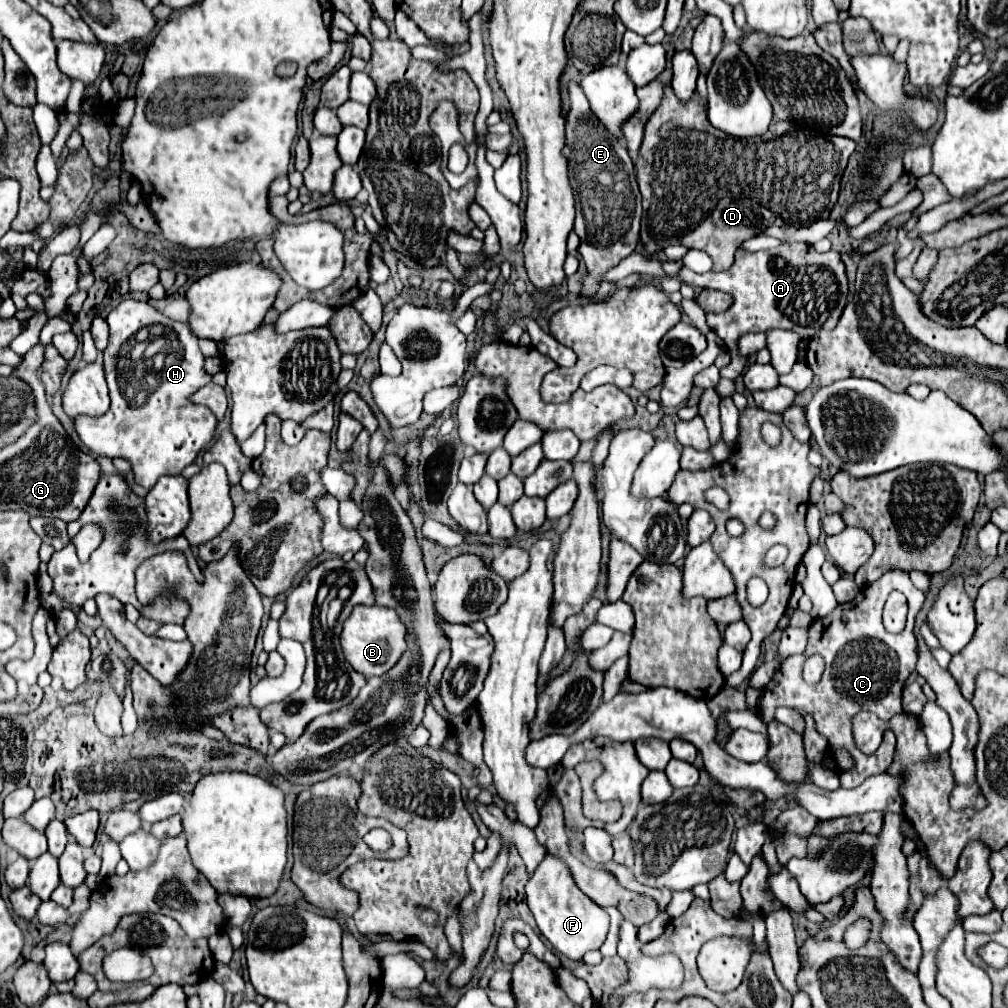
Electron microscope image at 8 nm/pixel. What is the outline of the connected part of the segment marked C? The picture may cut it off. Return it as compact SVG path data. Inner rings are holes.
M890 569L886 571L878 581L872 585L864 587L854 601L836 605L836 609L822 617L816 619L810 629L808 629L808 645L802 655L792 655L788 657L778 673L772 677L772 681L764 687L762 699L758 703L758 717L768 723L774 721L774 711L778 707L796 707L812 715L816 723L816 731L828 739L830 749L846 749L852 757L852 769L848 771L838 771L840 777L840 787L852 789L858 787L866 777L874 773L884 773L896 751L896 737L894 733L884 733L882 745L872 753L864 755L860 753L850 739L850 733L836 733L836 723L848 723L850 717L860 713L860 711L872 711L880 719L890 721L896 713L902 713L902 687L910 673L916 669L916 637L912 633L914 627L914 617L920 611L924 603L924 593L918 591L908 573L900 569ZM890 591L902 591L908 597L908 621L902 633L892 635L884 629L882 625L882 609L886 603L886 597ZM810 655L824 655L826 661L826 671L822 675L822 681L816 685L808 685L802 679L802 665L806 657Z

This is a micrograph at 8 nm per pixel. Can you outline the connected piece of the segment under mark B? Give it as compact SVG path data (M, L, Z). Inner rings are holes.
M356 605L352 615L344 621L344 629L340 633L340 645L344 657L354 667L354 671L362 673L364 677L378 677L384 675L388 669L392 669L392 665L404 653L406 649L404 637L406 637L406 629L400 623L394 609L386 609L378 605L372 607Z

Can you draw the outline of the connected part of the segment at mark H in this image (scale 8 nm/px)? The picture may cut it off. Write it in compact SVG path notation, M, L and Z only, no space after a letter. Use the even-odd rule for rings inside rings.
M136 299L120 301L120 305L110 311L106 321L110 325L110 343L104 351L104 373L110 387L112 405L104 417L78 417L76 431L82 443L94 455L110 459L122 457L130 461L134 481L150 489L162 475L180 475L186 465L194 463L202 447L206 447L212 441L218 419L206 405L194 405L188 401L188 397L194 391L212 381L212 375L204 369L204 355L200 353L198 339L192 335L188 323L172 321L148 303Z

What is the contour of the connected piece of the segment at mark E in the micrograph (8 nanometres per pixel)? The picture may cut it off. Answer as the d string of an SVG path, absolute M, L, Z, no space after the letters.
M570 83L570 113L566 123L566 149L570 183L576 189L576 223L574 231L580 237L578 253L588 267L582 293L586 297L598 291L600 275L610 267L618 265L628 257L638 243L642 197L638 191L634 163L626 147L600 125L596 115L590 111L588 99L582 95L578 83Z

